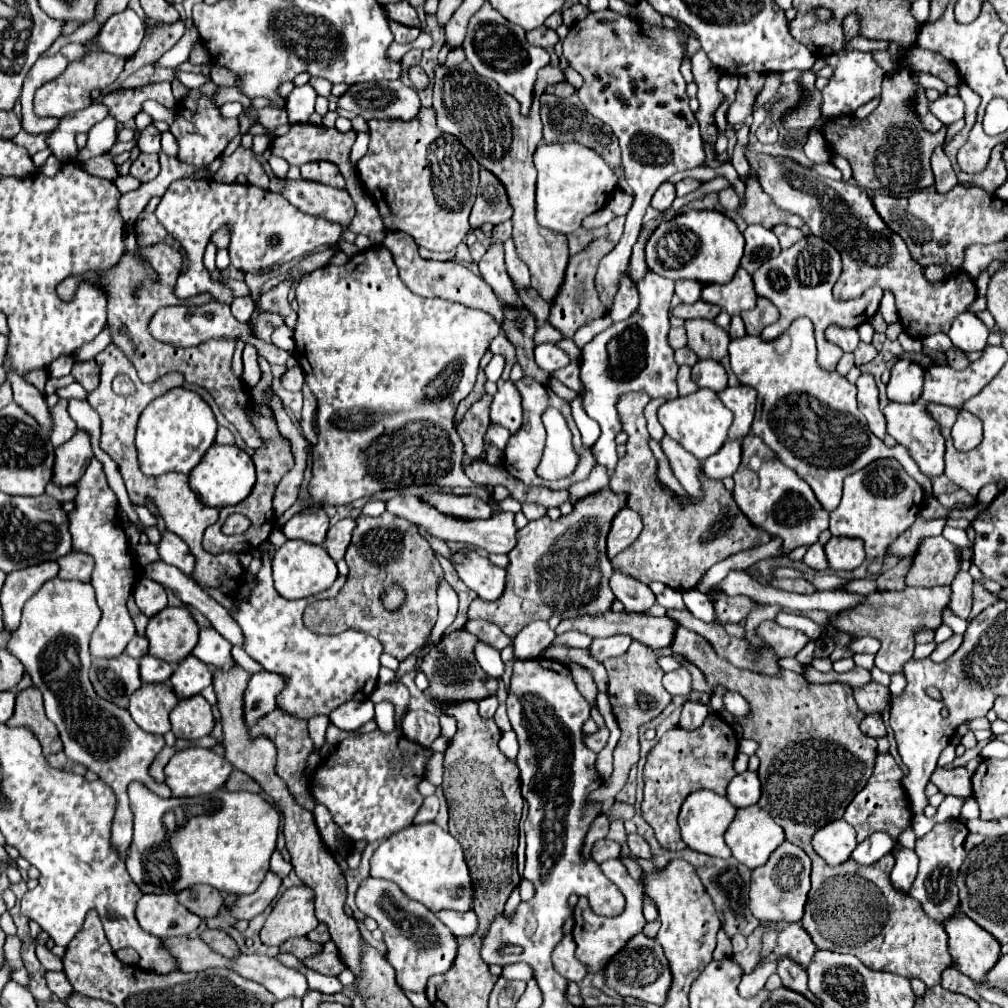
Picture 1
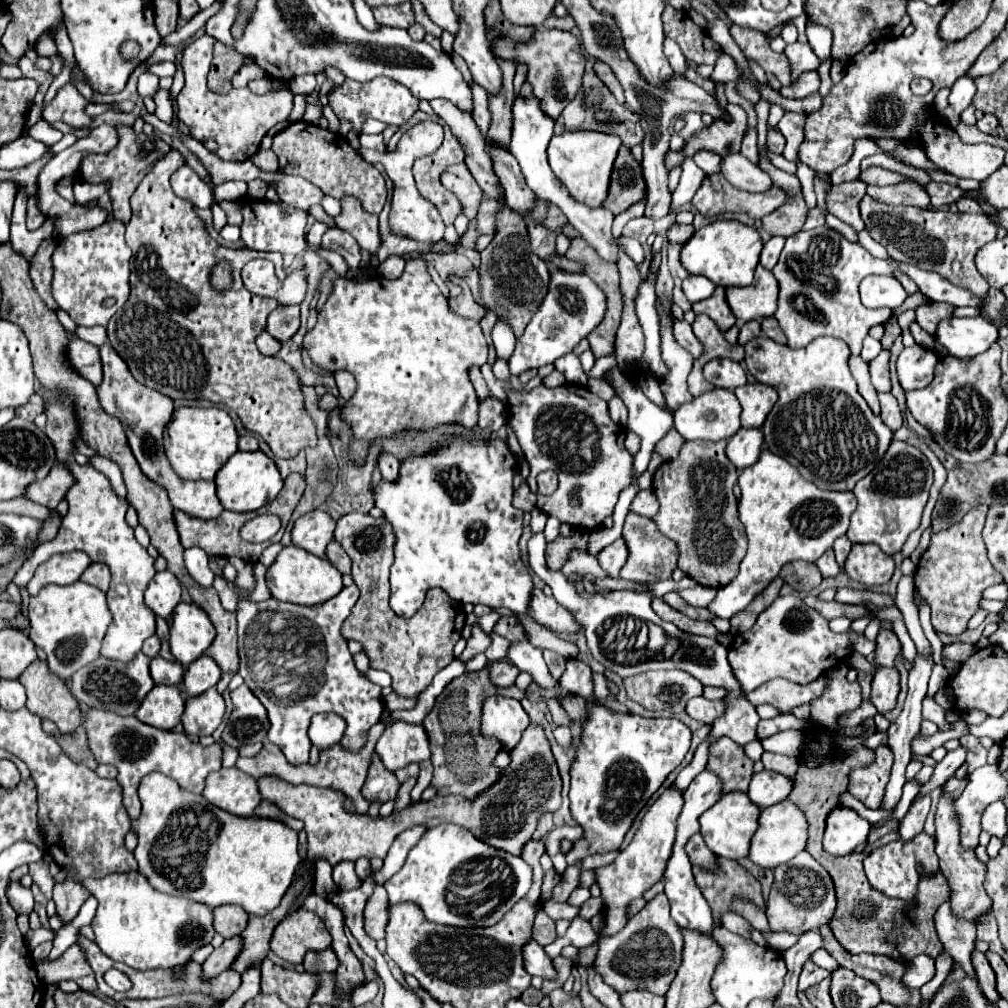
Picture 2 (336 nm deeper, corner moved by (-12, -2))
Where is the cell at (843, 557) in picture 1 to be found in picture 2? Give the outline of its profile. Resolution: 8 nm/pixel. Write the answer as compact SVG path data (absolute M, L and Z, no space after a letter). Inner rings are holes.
M852 545L844 571L850 579L860 581L866 587L884 585L894 573L894 559L876 545Z

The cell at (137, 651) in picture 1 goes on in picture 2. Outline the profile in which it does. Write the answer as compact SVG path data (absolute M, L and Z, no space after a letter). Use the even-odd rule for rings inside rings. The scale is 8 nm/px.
M152 635L150 639L144 641L144 647L142 647L142 653L144 655L148 655L152 659L152 657L158 655L158 651L160 651L160 639L156 635Z

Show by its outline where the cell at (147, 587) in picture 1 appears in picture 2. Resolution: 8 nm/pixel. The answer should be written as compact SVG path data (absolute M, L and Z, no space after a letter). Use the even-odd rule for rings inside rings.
M168 569L156 573L144 591L144 603L158 617L166 619L172 613L172 609L180 603L180 583L176 575Z

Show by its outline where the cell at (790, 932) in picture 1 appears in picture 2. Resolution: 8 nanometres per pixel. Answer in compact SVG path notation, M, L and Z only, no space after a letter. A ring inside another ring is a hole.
M808 961L800 973L800 983L798 983L798 991L806 991L812 985L818 985L822 979L826 979L830 975L830 971L818 967L816 963Z

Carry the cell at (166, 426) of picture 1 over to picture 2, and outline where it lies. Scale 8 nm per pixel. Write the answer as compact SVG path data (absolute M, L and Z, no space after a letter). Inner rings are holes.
M180 407L166 427L166 455L182 479L214 479L218 469L238 451L238 433L234 421L224 409Z

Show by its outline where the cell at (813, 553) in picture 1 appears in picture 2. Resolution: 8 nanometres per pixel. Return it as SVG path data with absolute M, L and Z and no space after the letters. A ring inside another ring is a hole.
M832 549L826 551L826 553L816 561L816 565L818 565L822 577L836 577L836 575L840 573L840 567L838 567L838 563L836 563L836 559L834 559L834 551L832 551Z

